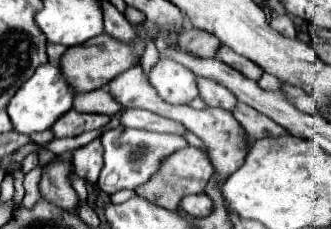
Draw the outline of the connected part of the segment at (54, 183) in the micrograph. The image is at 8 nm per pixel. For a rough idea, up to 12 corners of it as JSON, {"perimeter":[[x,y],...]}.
{"perimeter":[[70,152],[42,168],[40,194],[78,212],[70,186]]}

